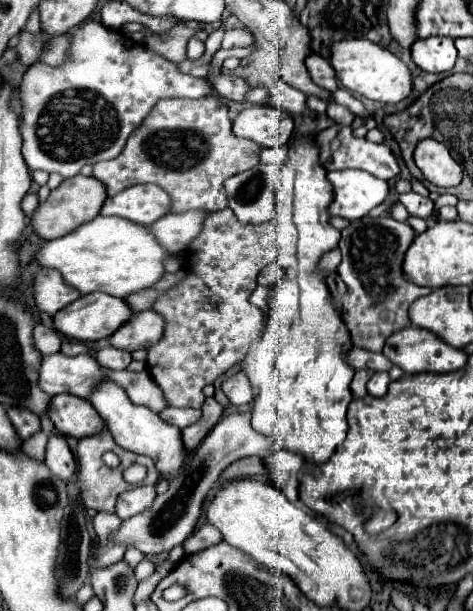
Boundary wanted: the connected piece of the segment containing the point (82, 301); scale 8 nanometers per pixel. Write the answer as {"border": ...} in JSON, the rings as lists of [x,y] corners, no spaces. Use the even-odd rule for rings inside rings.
{"border":[[[88,293],[64,307],[54,315],[54,327],[64,333],[70,339],[76,341],[100,341],[108,339],[112,333],[116,333],[124,323],[128,323],[134,317],[134,311],[128,307],[128,303],[120,297],[108,295],[108,293]]]}

